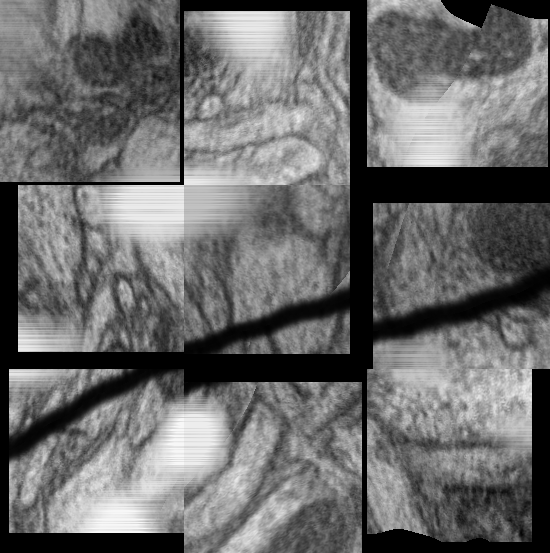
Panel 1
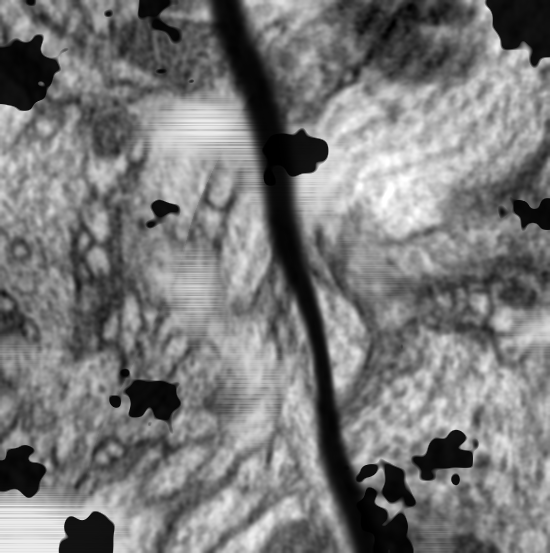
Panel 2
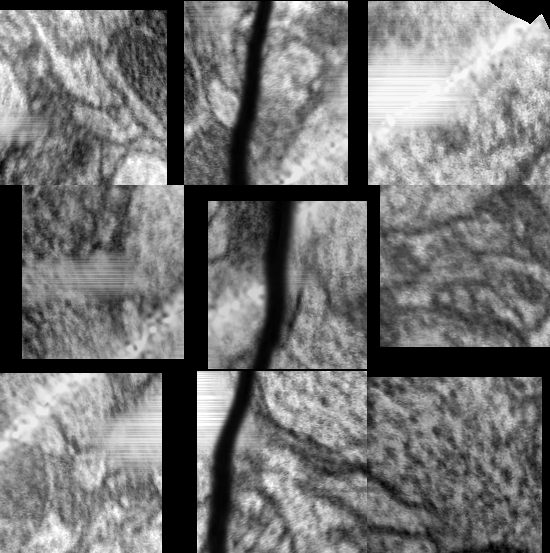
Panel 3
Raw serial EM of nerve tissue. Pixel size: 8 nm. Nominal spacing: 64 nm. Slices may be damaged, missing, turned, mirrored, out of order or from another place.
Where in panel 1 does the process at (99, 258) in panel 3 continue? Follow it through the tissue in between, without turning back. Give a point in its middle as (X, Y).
(96, 239)

